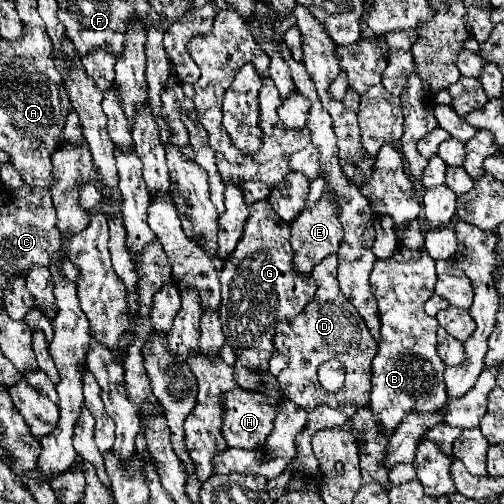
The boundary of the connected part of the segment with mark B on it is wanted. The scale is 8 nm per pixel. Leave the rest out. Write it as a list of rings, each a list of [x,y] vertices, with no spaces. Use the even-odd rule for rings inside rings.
[[[400,249],[392,259],[376,261],[370,285],[382,321],[382,341],[378,343],[378,355],[372,361],[370,409],[380,433],[390,437],[406,413],[438,411],[448,399],[446,385],[442,381],[446,365],[442,365],[436,351],[438,321],[428,317],[424,311],[424,303],[432,297],[436,285],[434,259],[430,259],[426,249]]]

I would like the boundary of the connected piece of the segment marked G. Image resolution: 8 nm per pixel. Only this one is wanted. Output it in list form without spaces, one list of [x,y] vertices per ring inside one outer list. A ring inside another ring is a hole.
[[[258,201],[248,205],[250,217],[246,219],[242,237],[230,255],[230,259],[220,269],[222,285],[222,309],[220,321],[226,343],[236,353],[234,381],[246,391],[266,393],[270,401],[282,401],[282,389],[278,389],[276,377],[268,371],[268,361],[274,349],[274,329],[278,321],[296,317],[314,299],[316,281],[312,277],[302,277],[292,271],[294,251],[290,247],[288,235],[290,225],[276,217],[270,203]]]

